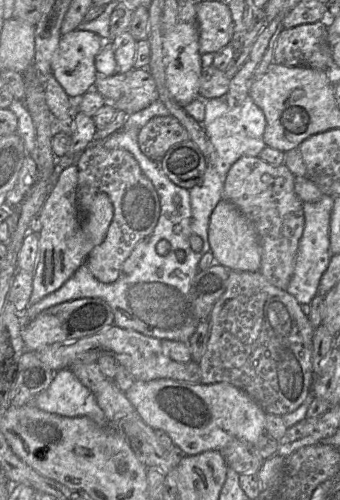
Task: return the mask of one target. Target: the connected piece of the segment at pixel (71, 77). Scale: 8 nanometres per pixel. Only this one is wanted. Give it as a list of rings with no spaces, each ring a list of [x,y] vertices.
[[[75,29],[61,37],[51,62],[52,74],[76,102],[93,89],[98,75],[95,57],[104,40],[96,33]]]

